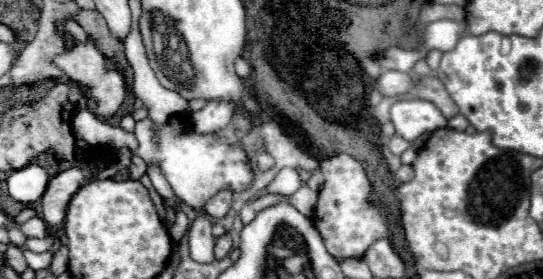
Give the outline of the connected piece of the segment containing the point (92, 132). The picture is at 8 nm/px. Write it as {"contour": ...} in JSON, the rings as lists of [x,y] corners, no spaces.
{"contour":[[[86,109],[76,111],[72,119],[72,129],[78,139],[84,139],[90,145],[110,145],[110,147],[128,147],[128,149],[138,147],[138,139],[134,133],[126,133],[120,127],[112,127],[104,121],[98,121]]]}

